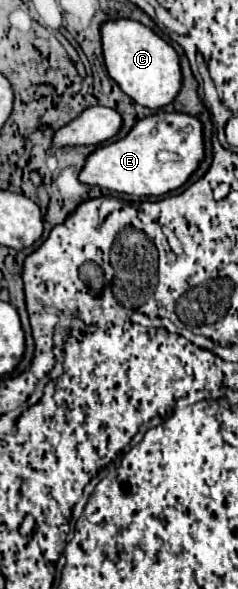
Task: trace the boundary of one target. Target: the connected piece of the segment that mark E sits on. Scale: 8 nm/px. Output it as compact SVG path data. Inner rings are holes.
M160 112L144 120L138 120L132 132L108 146L100 146L86 160L80 172L80 182L100 186L120 194L134 196L164 196L178 190L188 178L200 168L204 160L204 136L202 122L190 114ZM160 152L174 152L180 156L178 162L160 162Z

